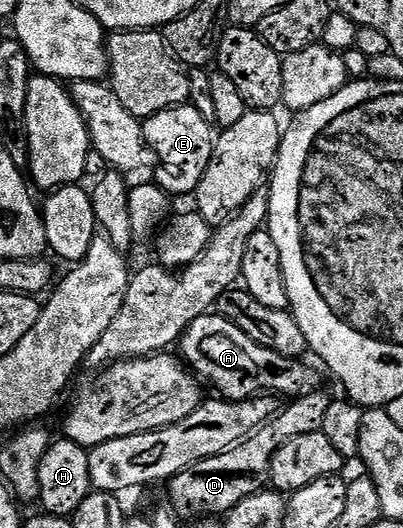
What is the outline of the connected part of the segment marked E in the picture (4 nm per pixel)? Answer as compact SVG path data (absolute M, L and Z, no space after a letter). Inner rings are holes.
M183 106L169 108L160 114L150 116L143 123L142 129L148 146L152 146L158 159L158 187L174 198L189 197L200 186L200 178L204 178L204 170L208 170L208 162L212 158L216 132L211 121L206 120L204 114L200 114L200 110Z

